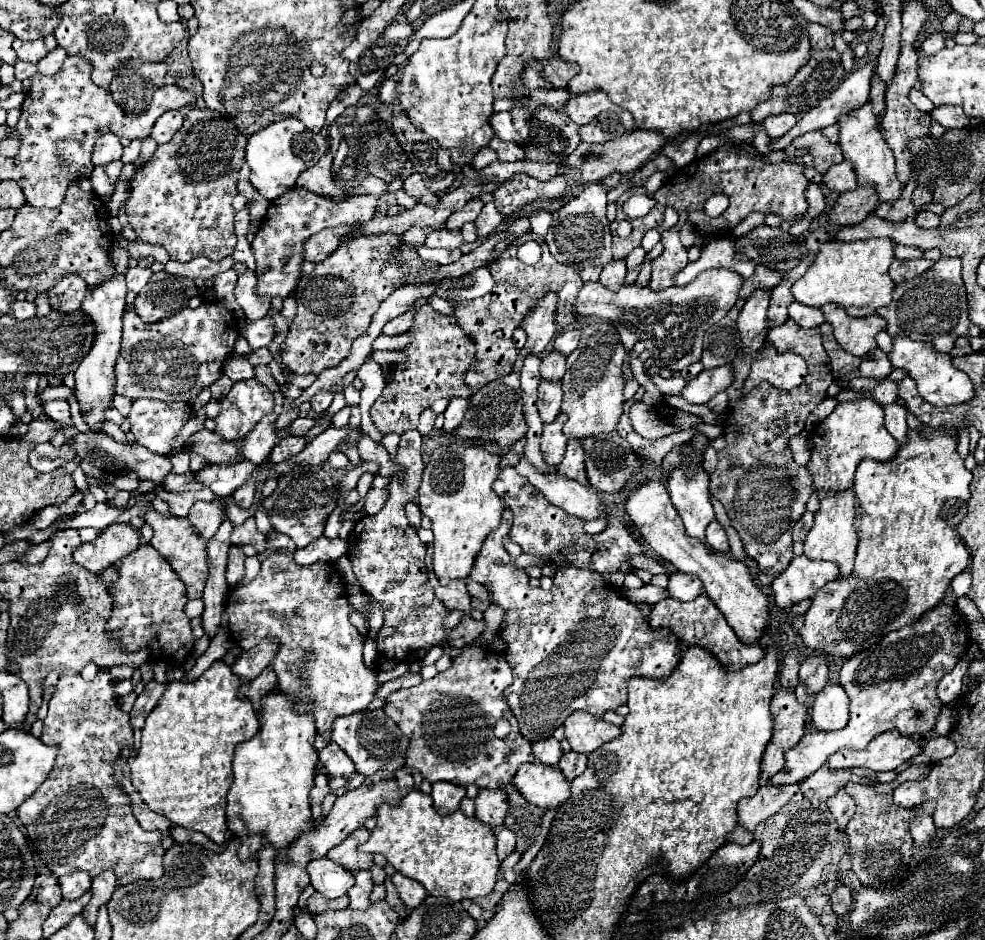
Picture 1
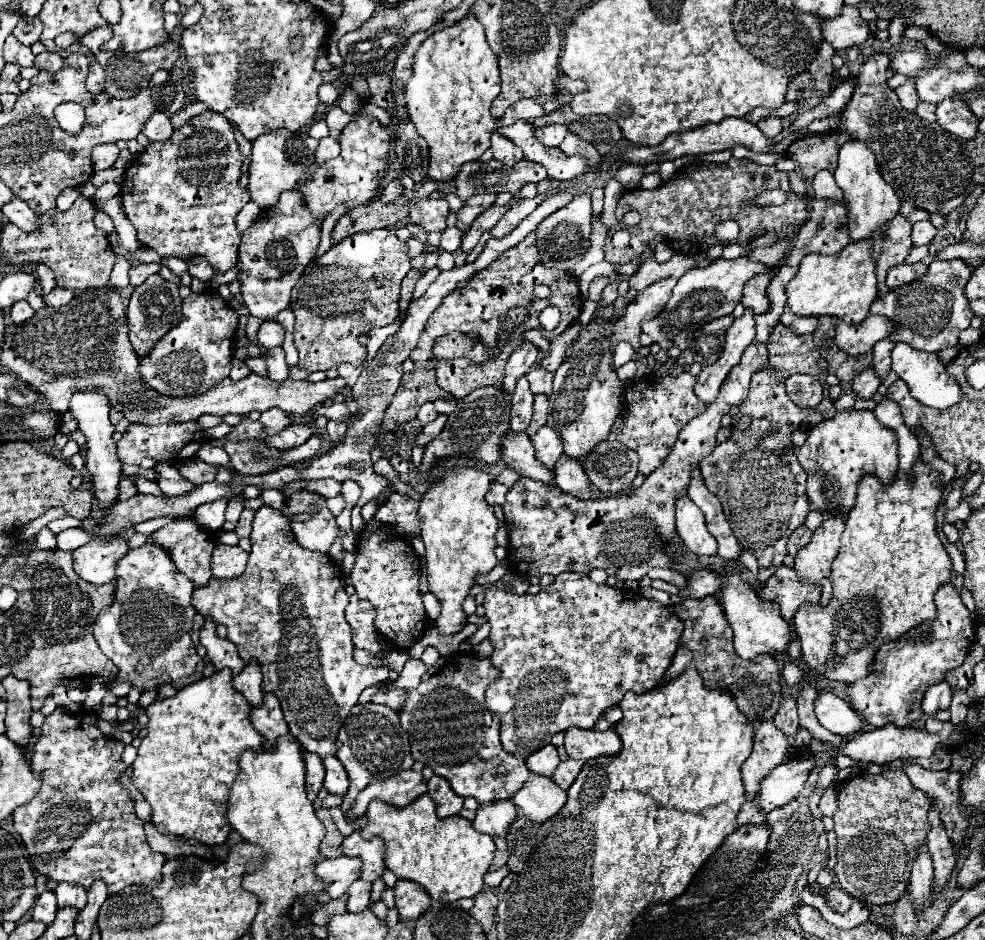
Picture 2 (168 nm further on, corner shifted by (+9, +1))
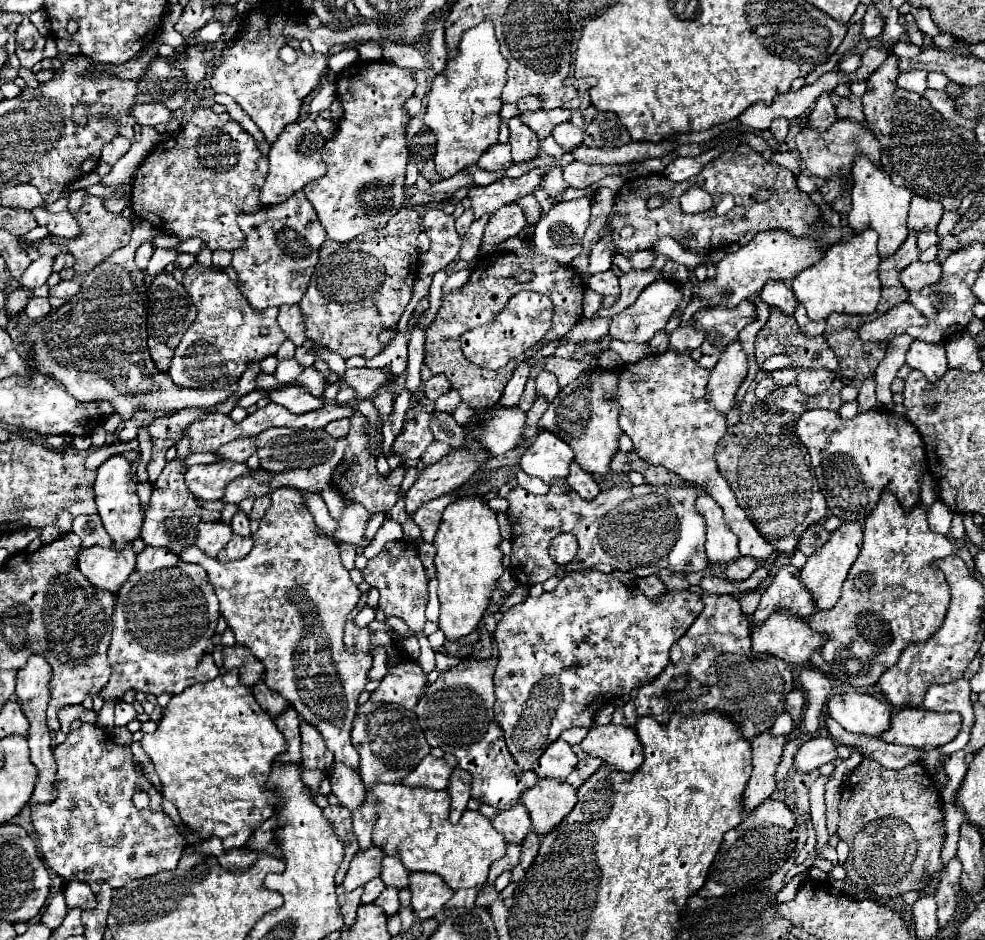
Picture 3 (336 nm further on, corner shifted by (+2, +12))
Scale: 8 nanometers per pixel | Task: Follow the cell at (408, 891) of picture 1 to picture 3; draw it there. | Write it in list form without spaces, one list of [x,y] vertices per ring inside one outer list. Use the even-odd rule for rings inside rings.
[[[411,873],[409,889],[411,889],[411,907],[415,909],[419,919],[435,917],[453,895],[453,891],[445,885],[441,877],[431,873]]]

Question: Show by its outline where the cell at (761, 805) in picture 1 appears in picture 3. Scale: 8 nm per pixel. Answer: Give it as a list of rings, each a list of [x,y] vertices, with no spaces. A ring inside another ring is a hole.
[[[811,737],[809,741],[805,741],[797,755],[795,755],[795,769],[801,773],[809,773],[813,769],[819,769],[825,763],[837,761],[837,751],[835,751],[835,743],[827,737]]]

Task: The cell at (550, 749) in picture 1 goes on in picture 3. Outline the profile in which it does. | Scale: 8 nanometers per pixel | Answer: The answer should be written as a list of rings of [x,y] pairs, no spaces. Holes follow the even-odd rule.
[[[557,739],[543,751],[543,755],[539,757],[537,767],[533,767],[533,771],[539,777],[551,777],[551,779],[565,781],[567,773],[571,773],[571,769],[575,767],[575,761],[579,761],[579,759],[571,751],[571,745],[565,743],[563,739]]]

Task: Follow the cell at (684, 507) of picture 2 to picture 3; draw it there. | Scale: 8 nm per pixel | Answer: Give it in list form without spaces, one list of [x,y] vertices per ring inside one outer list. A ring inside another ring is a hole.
[[[699,495],[695,501],[695,509],[705,517],[707,521],[707,557],[711,563],[729,563],[739,557],[737,549],[737,537],[731,533],[731,529],[723,521],[723,511],[709,495]]]

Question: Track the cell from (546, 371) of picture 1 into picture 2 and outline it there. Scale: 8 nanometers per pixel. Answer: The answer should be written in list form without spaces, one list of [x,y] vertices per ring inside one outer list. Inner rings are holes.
[[[532,366],[530,372],[526,374],[526,378],[530,382],[532,394],[546,394],[546,396],[552,394],[552,378],[554,378],[552,372],[546,372],[540,366]]]

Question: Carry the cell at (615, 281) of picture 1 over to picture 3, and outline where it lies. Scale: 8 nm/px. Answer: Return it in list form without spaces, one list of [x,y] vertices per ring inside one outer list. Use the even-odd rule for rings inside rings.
[[[611,269],[603,271],[603,273],[595,273],[593,277],[589,277],[587,285],[589,285],[589,289],[593,289],[601,295],[617,295],[619,293],[619,279]]]

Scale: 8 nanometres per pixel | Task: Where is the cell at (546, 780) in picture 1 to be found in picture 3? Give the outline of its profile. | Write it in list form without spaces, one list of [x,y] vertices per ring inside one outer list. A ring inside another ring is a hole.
[[[541,779],[521,797],[537,835],[549,833],[559,825],[559,821],[563,821],[563,817],[575,807],[575,801],[577,791],[569,783],[559,783],[557,779]]]

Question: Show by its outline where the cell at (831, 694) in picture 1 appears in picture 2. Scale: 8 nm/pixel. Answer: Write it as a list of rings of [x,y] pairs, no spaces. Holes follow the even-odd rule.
[[[830,692],[820,694],[814,704],[816,704],[818,722],[834,734],[852,736],[866,728],[866,722],[862,720],[862,716],[836,694],[830,694]]]

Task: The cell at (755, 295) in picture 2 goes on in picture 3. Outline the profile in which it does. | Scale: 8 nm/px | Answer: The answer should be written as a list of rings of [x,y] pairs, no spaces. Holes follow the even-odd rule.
[[[773,279],[763,285],[763,289],[759,291],[759,299],[769,307],[779,307],[783,313],[789,313],[789,315],[793,315],[797,305],[793,291],[783,281],[773,281]]]

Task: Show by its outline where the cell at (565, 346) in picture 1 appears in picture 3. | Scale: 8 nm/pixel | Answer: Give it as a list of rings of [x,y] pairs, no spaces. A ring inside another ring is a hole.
[[[551,355],[551,357],[547,359],[547,363],[545,363],[545,369],[551,371],[553,375],[557,375],[559,385],[565,387],[565,385],[571,383],[581,371],[591,369],[591,365],[593,365],[593,361],[589,361],[589,359],[583,359],[583,361],[569,361],[569,359],[561,359],[561,357]]]

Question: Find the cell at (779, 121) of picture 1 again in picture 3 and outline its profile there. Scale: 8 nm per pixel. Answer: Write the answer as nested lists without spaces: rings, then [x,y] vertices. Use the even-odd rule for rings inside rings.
[[[777,117],[773,123],[771,123],[771,127],[769,127],[769,131],[773,133],[773,137],[777,139],[777,141],[785,141],[785,137],[787,137],[787,131],[789,131],[789,121],[787,119],[783,119],[783,117]]]

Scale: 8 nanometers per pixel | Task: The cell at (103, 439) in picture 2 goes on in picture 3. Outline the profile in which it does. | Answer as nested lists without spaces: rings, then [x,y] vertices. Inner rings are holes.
[[[111,455],[103,465],[97,469],[97,479],[95,479],[95,499],[97,499],[97,509],[101,515],[101,521],[107,529],[107,533],[113,539],[113,545],[121,549],[121,545],[127,545],[141,533],[141,523],[143,523],[143,511],[139,505],[137,497],[137,483],[131,477],[131,463],[123,455]]]

